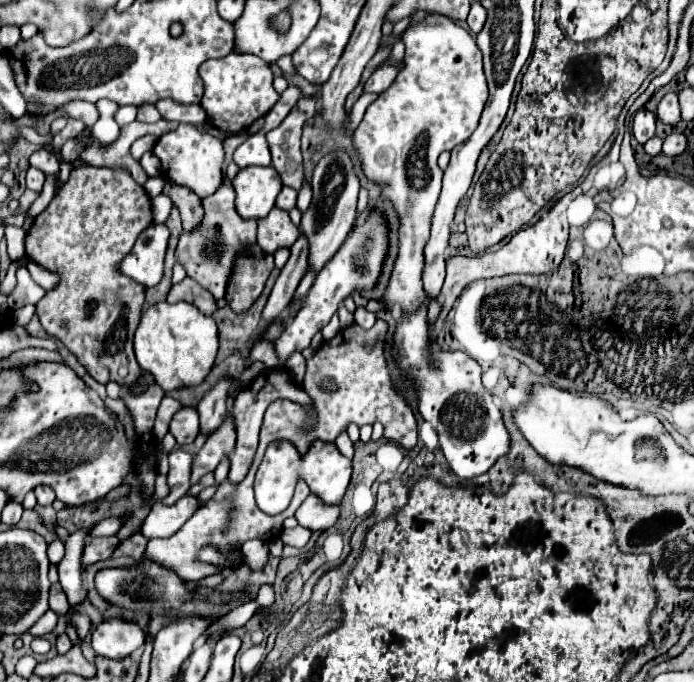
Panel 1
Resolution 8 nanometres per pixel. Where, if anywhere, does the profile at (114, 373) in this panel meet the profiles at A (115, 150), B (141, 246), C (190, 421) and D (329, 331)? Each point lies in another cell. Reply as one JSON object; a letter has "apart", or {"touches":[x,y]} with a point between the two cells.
{"A":{"touches":[117,166]},"B":{"touches":[126,255]},"C":"apart","D":"apart"}

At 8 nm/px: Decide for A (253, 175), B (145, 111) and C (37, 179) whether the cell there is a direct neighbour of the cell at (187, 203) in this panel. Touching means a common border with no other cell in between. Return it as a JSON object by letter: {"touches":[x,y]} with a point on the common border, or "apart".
{"A":"apart","B":"apart","C":"apart"}

